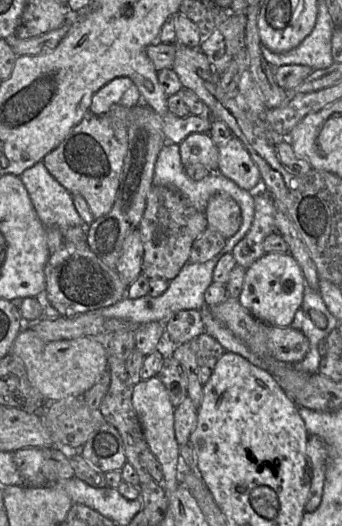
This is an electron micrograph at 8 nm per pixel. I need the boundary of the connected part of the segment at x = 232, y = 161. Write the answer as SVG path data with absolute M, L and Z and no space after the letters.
M232 138L219 148L219 162L215 170L234 181L239 187L256 195L255 188L261 182L261 174L243 143Z

